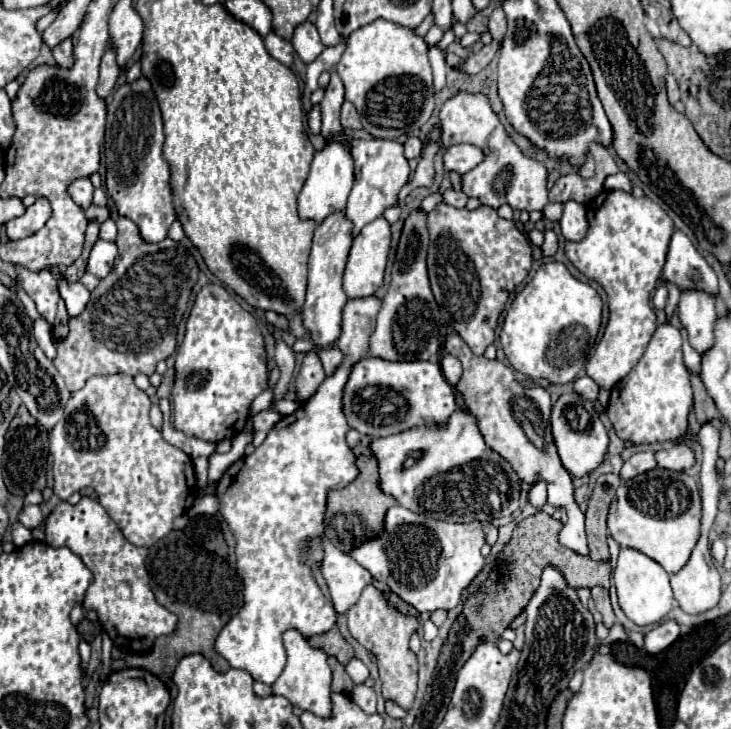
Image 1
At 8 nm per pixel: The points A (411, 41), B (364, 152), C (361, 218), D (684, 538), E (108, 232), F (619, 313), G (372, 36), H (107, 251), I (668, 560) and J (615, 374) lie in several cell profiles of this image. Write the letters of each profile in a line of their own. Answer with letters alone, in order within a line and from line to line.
A G
B C
D I
E
F J
H

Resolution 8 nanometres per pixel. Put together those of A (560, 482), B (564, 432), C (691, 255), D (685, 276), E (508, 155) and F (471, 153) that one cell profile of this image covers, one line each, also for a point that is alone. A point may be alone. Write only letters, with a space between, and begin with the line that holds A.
A
B
C D
E
F

